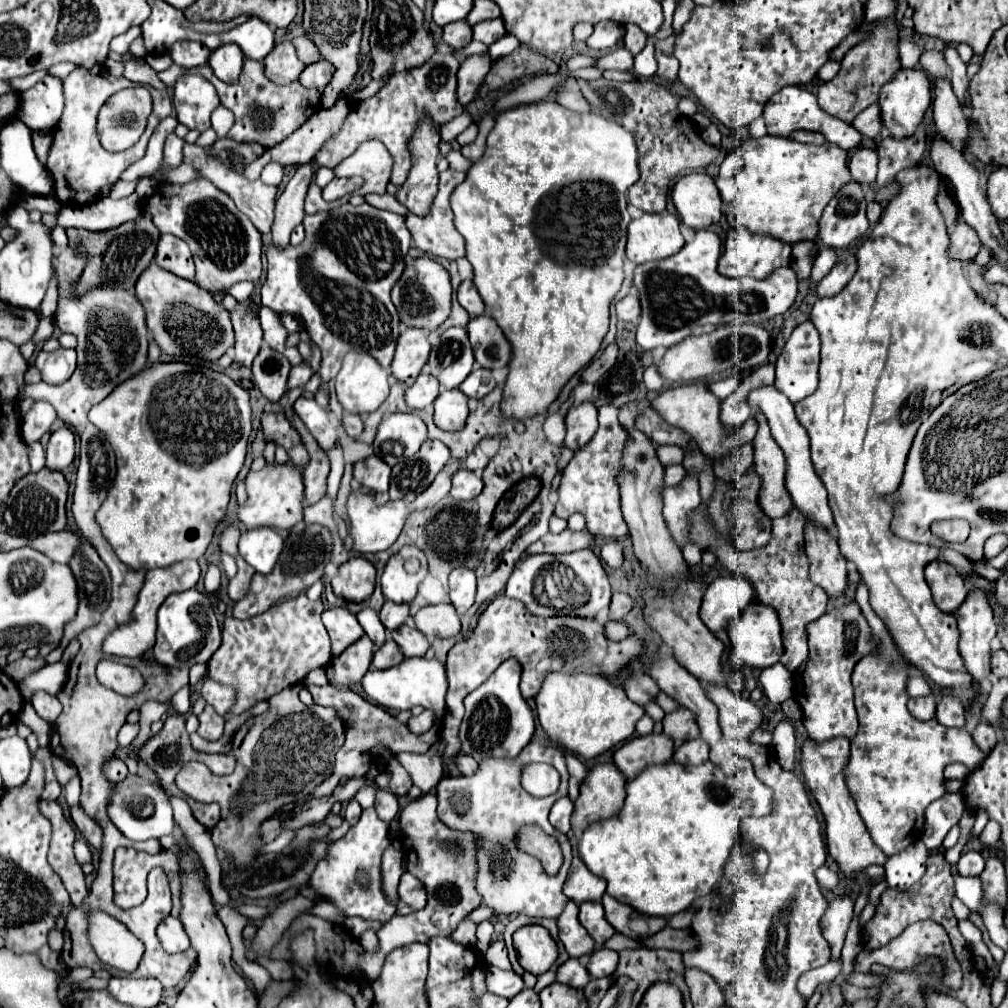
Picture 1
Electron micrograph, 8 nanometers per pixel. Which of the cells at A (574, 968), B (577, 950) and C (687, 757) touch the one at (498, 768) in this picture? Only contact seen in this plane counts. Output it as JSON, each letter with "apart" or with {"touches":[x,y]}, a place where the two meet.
{"A":"apart","B":{"touches":[562,909]},"C":"apart"}

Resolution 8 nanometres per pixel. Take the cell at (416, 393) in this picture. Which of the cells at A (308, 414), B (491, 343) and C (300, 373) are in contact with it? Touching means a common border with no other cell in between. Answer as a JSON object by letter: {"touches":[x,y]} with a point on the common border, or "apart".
{"A":"apart","B":"apart","C":"apart"}

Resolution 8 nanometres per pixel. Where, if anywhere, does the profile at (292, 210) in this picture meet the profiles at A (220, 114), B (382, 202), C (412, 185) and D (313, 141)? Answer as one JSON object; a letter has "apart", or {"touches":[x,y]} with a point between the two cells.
{"A":"apart","B":"apart","C":"apart","D":{"touches":[306,162]}}

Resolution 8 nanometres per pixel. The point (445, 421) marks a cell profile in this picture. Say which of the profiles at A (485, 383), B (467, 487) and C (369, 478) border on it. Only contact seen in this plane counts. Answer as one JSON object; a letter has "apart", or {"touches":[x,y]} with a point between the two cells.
{"A":{"touches":[463,392]},"B":"apart","C":"apart"}

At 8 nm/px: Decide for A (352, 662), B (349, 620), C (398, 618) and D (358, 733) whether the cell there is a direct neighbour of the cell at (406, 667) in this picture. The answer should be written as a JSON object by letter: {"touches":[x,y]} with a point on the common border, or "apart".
{"A":{"touches":[364,674]},"B":"apart","C":"apart","D":{"touches":[381,706]}}

